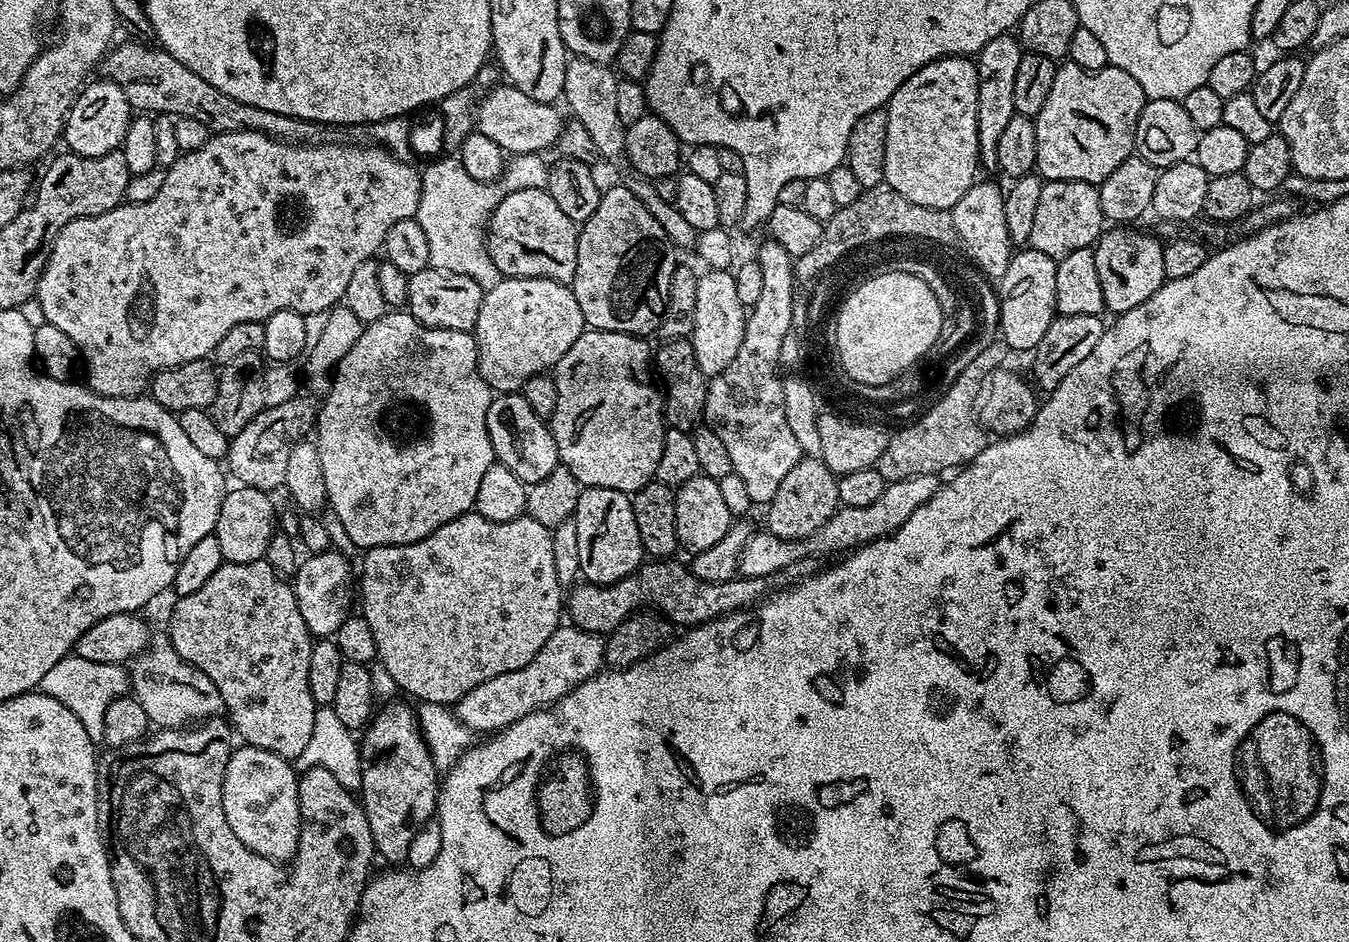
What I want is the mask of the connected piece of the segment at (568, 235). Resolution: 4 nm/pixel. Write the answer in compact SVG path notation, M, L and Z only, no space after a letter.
M531 188L510 192L498 202L486 225L488 256L501 277L550 278L571 285L578 266L577 221L566 218L547 190Z

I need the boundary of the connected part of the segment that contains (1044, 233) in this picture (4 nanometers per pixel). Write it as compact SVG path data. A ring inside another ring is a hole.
M1073 180L1045 181L1030 230L1029 245L1039 253L1060 261L1074 250L1091 247L1104 230L1104 219L1098 199L1099 189L1090 183Z

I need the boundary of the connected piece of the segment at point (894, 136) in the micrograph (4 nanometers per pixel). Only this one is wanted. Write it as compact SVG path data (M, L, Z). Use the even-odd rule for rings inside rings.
M944 56L940 60L922 66L922 70L918 70L918 74L910 74L910 78L906 78L906 82L902 82L902 86L898 86L898 90L894 90L894 94L886 105L886 111L888 125L886 126L884 183L894 190L898 190L898 194L902 194L902 198L910 198L910 202L918 202L918 206L951 210L958 202L958 198L962 198L962 194L966 194L966 190L970 190L970 186L977 183L978 180L976 168L978 169L980 164L980 147L978 146L978 70L975 59L967 56Z

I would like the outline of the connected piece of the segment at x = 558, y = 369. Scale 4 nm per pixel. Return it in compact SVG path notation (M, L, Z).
M586 330L580 335L578 342L574 342L574 346L570 346L570 350L566 350L564 357L555 366L554 379L556 381L556 389L558 390L558 402L556 403L554 414L550 418L552 437L558 446L560 464L568 468L570 474L574 474L576 481L585 488L609 488L610 490L622 490L631 494L642 486L653 483L656 467L662 454L662 446L664 445L666 417L662 411L661 393L658 391L658 388L658 393L656 393L656 388L652 385L653 373L650 371L650 348L648 352L648 348L644 343L645 341L641 337L631 336L625 332Z

